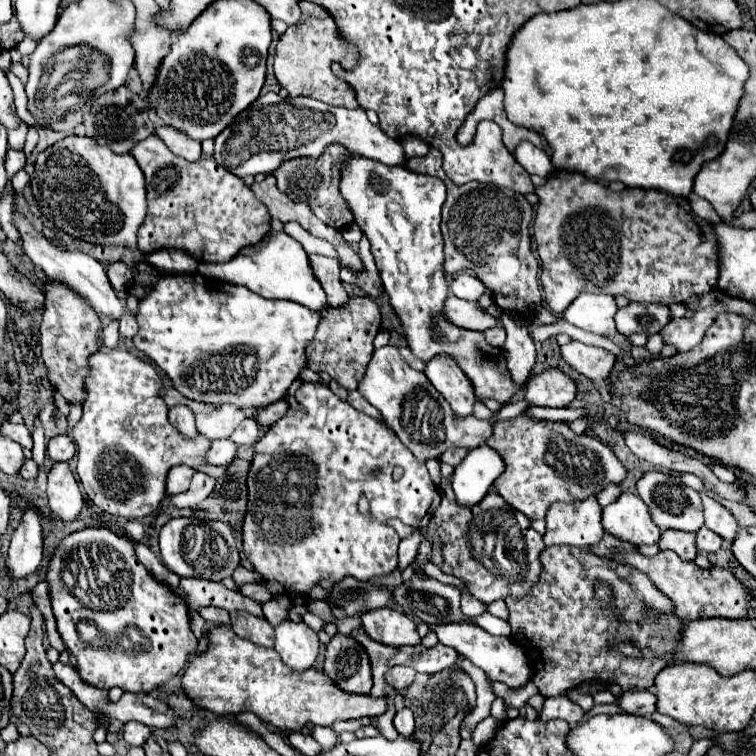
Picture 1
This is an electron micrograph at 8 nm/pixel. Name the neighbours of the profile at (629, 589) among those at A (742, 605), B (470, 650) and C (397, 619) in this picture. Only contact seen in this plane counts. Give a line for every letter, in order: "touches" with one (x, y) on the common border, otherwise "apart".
A: touches (653, 585)
B: touches (526, 656)
C: apart

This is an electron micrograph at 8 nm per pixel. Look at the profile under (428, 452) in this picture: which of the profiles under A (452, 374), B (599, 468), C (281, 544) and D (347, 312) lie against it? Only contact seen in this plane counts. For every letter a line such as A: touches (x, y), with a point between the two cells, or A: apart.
A: touches (440, 394)
B: touches (501, 421)
C: touches (401, 441)
D: touches (365, 369)

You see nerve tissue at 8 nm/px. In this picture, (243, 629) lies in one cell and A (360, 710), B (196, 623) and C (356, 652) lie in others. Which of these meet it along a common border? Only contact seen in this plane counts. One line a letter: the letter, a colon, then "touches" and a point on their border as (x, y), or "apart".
A: touches (248, 639)
B: apart
C: apart

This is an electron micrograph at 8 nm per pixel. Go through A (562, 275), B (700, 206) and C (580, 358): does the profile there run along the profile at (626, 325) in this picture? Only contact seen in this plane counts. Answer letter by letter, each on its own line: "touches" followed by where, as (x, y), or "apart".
A: touches (649, 302)
B: apart
C: apart

